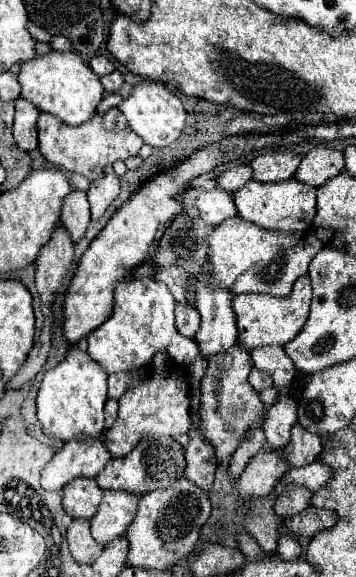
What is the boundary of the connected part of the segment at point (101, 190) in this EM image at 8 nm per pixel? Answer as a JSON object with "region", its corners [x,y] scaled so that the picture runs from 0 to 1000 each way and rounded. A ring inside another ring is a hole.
{"region":[[[298,289],[287,303],[253,321],[247,328],[247,348],[253,348],[253,369],[258,380],[275,380],[292,373],[298,359],[320,348],[337,328],[337,307],[315,296],[315,289]]]}

